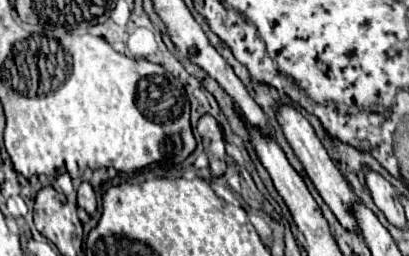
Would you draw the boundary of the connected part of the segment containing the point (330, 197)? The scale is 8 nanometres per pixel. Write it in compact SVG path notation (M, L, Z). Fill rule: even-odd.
M277 104L277 120L279 120L279 126L287 138L287 142L291 144L295 156L299 158L299 162L303 164L305 172L309 174L313 186L317 188L317 192L321 194L321 198L325 200L325 204L333 210L333 214L337 216L337 220L347 228L347 230L353 230L357 228L355 224L355 218L353 218L353 210L351 210L351 202L357 198L351 190L351 186L347 184L347 180L341 176L341 172L337 170L337 166L331 162L327 150L323 148L321 140L317 138L313 126L291 106L291 104Z

